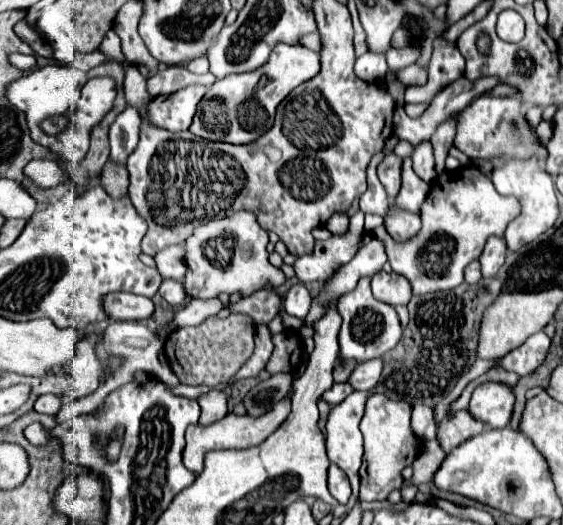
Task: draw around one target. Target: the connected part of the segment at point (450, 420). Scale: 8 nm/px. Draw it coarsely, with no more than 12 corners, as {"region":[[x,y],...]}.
{"region":[[457,410],[437,426],[445,452],[485,430],[483,422]]}

